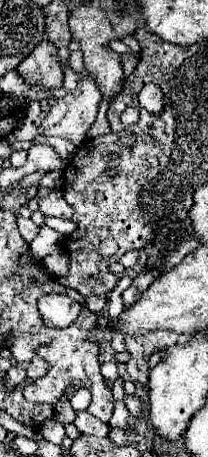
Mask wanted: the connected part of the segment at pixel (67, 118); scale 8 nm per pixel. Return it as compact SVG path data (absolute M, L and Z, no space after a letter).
M76 51L76 53L70 55L70 67L78 75L78 87L76 87L76 91L70 93L70 95L66 95L66 97L62 97L62 99L58 99L52 105L52 109L48 111L48 115L44 117L44 121L38 127L34 127L34 131L36 131L36 135L38 133L44 133L44 135L60 135L60 137L72 141L74 145L80 145L86 139L88 127L96 119L98 103L102 99L102 93L100 93L98 85L94 85L94 79L86 73L86 67L82 65L82 53L80 51Z

